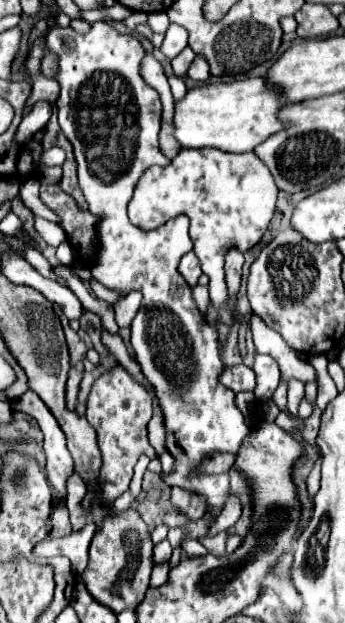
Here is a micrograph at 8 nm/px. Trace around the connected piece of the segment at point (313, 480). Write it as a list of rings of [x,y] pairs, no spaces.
[[[318,448],[318,451],[319,451],[319,458],[315,462],[314,467],[311,470],[311,472],[306,480],[307,491],[308,491],[310,499],[313,503],[313,508],[314,508],[314,496],[320,488],[321,464],[322,464],[322,458],[323,458],[323,455],[322,455],[321,451],[319,450],[319,448]]]

